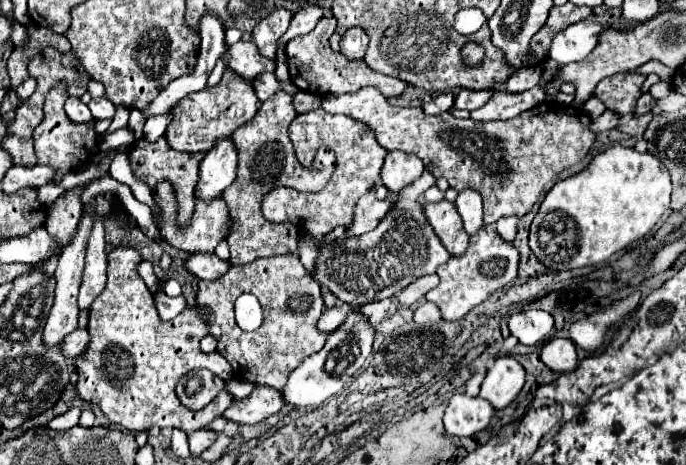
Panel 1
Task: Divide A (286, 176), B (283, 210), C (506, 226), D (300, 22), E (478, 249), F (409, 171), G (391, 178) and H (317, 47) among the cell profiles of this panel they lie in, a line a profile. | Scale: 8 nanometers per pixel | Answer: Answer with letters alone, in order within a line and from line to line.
A
B
C
D
E
F G
H

